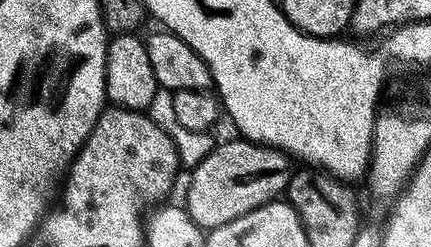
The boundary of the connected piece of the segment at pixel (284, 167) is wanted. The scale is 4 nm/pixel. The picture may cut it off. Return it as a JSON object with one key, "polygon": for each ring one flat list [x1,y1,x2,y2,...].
{"polygon":[[235,138,236,140,228,140,222,144,216,144,210,154,198,164,196,168,191,169,190,182,188,184,188,190,186,192,186,201,184,201,184,207,190,214,190,218,194,219,196,225,203,228,205,231,212,231,218,226,224,226,226,222,233,221,234,218,241,217,243,214,249,213,250,210,256,209,260,205,268,204,269,201,277,199,280,195,283,195,287,191,289,180,292,177,294,171,293,159,284,153,279,148,272,148,268,145,256,144,252,140,245,140,243,138]]}

